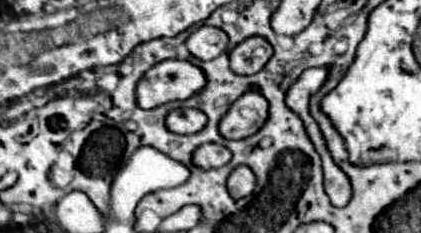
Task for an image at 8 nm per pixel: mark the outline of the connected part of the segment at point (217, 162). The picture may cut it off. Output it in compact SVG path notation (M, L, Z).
M203 144L193 154L193 164L199 168L219 168L229 162L231 162L231 152L221 144Z

